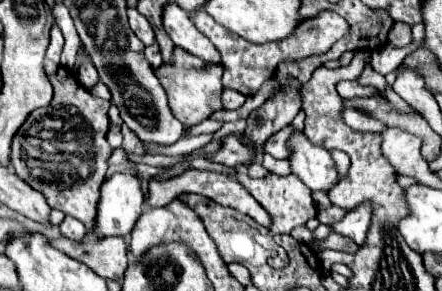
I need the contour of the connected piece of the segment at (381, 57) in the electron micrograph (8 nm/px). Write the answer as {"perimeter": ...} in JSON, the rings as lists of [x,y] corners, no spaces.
{"perimeter":[[[385,45],[385,47],[381,47],[381,49],[377,49],[377,51],[371,53],[371,65],[373,65],[375,71],[387,75],[389,71],[393,71],[393,65],[399,65],[401,59],[409,51],[413,51],[413,49],[409,49],[409,45],[407,47],[401,47],[401,49],[391,47],[391,45]]]}

